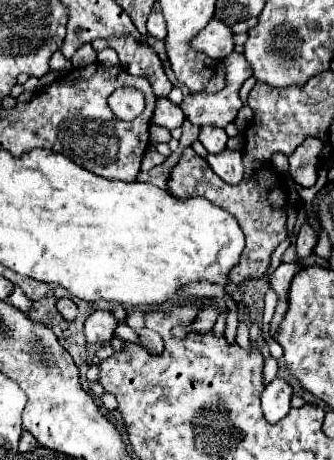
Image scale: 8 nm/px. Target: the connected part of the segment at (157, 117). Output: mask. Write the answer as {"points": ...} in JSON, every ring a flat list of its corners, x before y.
{"points":[[158,97,156,99,156,111,154,111,152,123,172,131,172,129,176,129,176,127,180,127,184,123,184,113,168,97]]}

